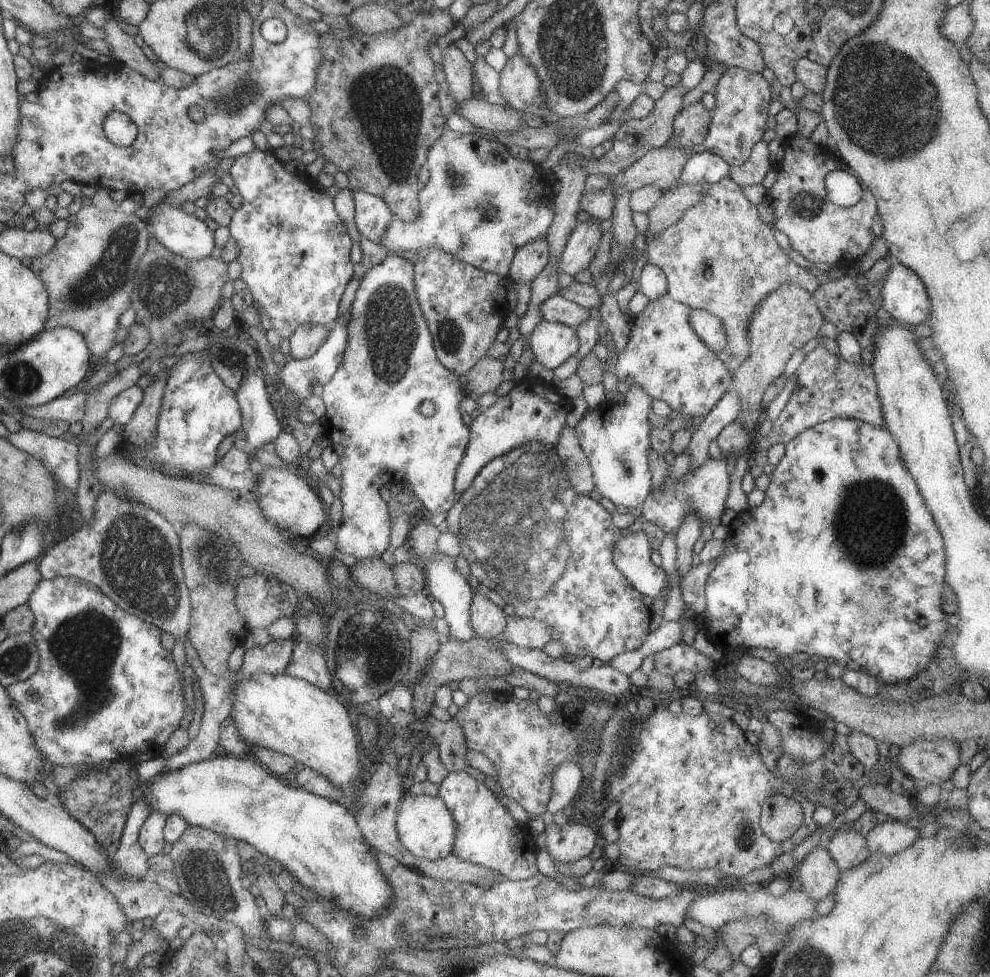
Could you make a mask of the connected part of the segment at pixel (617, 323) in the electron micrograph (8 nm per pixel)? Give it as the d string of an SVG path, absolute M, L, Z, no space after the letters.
M607 291L600 305L602 321L608 324L610 332L613 334L616 343L616 352L619 353L629 339L633 327L636 326L634 319L620 311L618 304L612 294Z

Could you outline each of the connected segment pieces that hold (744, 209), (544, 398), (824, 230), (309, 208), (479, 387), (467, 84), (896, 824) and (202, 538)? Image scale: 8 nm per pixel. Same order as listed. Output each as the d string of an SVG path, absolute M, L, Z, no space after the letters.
M729 176L711 183L703 201L690 207L676 224L665 228L645 249L646 253L644 250L641 254L644 262L662 269L667 278L667 292L672 298L691 306L693 310L702 309L720 318L728 340L724 350L717 355L732 374L749 355L747 328L756 305L784 283L797 284L811 293L822 283L821 278L806 271L786 255L774 239L772 226L760 218L757 206L746 198L743 188Z
M530 377L516 382L506 396L498 397L492 406L481 411L472 421L469 427L471 440L464 458L458 465L454 490L462 494L474 482L476 475L485 464L517 446L530 442L556 446L571 408L571 399L560 393L552 382L535 381Z
M796 133L792 138L788 138L785 153L782 160L776 167L778 178L768 190L767 200L773 206L775 217L772 226L788 236L791 248L798 250L808 262L818 265L819 262L826 262L830 265L836 264L843 269L850 268L864 256L870 245L880 236L883 236L883 222L877 209L877 198L872 191L863 186L863 196L852 206L843 207L834 204L827 198L825 187L825 176L836 168L853 173L845 162L836 156L834 151L823 149L810 138L805 138L800 133Z
M255 148L248 154L237 156L229 170L229 174L232 176L235 186L243 198L242 206L234 211L231 223L229 224L231 236L235 238L240 248L240 254L236 258L242 264L243 268L240 279L251 290L254 304L262 314L266 327L275 328L282 339L288 339L301 324L321 324L332 329L335 325L334 320L338 316L338 303L340 302L340 298L342 298L342 294L344 294L344 288L346 288L346 285L354 276L354 265L350 257L353 240L348 236L346 226L344 226L340 216L338 216L334 209L334 198L327 192L318 192L314 183L309 179L303 182L303 178L298 178L296 175L288 173L272 149L260 151L260 149Z
M487 354L484 355L468 372L469 393L478 398L486 392L495 392L496 388L502 384L505 364Z
M451 44L442 50L444 70L444 80L450 87L450 92L456 100L456 104L472 97L472 84L474 84L474 74L472 74L473 64L456 47Z
M884 821L878 823L865 836L871 853L893 855L907 849L921 832L904 821Z
M186 523L179 534L181 563L186 586L190 589L192 618L187 638L210 674L228 677L228 658L236 646L243 646L249 628L235 603L240 568L248 565L237 542L196 523Z

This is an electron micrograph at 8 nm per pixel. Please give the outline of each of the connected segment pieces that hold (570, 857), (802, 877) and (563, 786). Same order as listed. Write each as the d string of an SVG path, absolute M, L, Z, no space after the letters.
M552 821L543 830L546 850L555 861L573 863L588 857L592 848L602 843L600 832L584 824L559 825Z
M822 843L814 847L797 864L795 877L801 882L802 890L820 902L836 888L839 873L838 865Z
M574 761L561 762L556 765L551 778L551 795L547 810L555 814L572 802L576 793L584 784L583 772Z

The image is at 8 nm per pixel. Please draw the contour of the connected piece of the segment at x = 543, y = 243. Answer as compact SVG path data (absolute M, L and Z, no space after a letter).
M544 237L531 240L517 249L509 270L509 278L517 283L532 282L548 264L549 242Z

